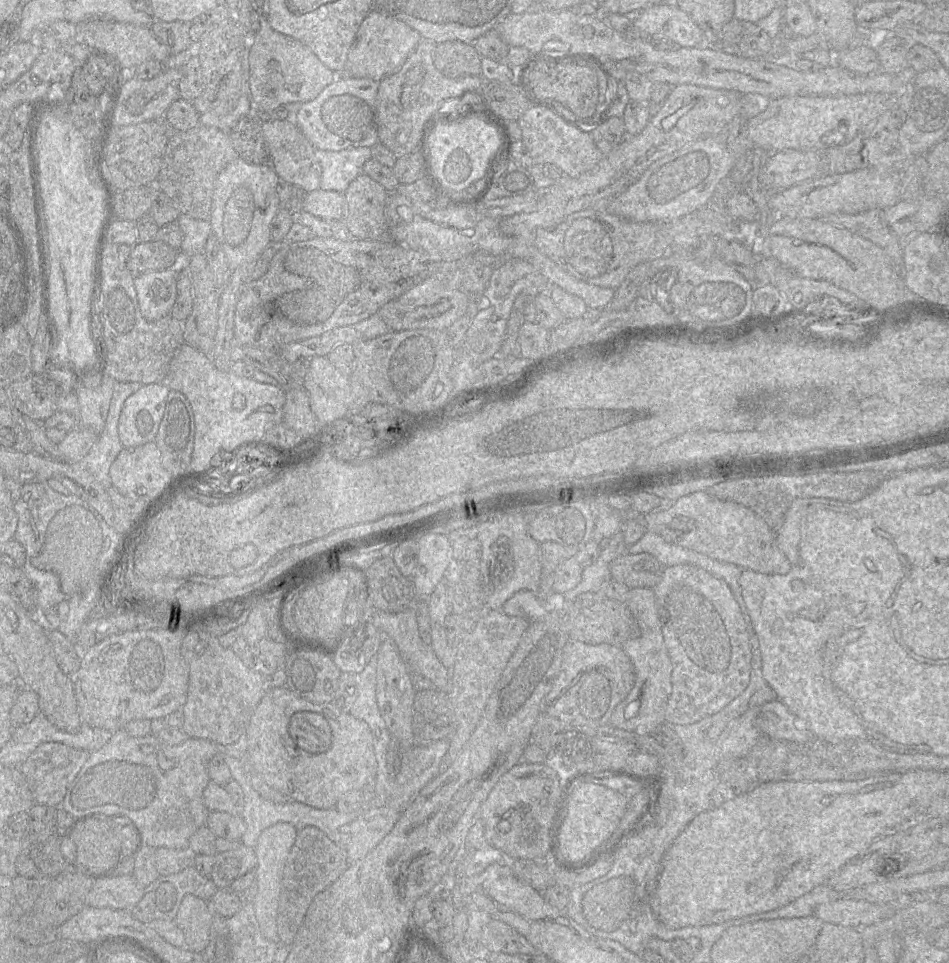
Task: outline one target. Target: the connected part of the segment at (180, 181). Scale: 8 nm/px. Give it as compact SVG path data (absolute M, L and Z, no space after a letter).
M201 124L188 130L171 131L154 185L172 200L180 214L209 220L217 174L237 157L226 131Z

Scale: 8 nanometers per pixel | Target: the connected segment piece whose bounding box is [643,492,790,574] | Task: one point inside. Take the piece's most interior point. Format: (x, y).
(723, 530)

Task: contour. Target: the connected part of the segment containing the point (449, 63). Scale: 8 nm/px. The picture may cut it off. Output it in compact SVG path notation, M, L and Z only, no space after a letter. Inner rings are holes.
M446 41L434 50L434 65L448 78L481 76L481 58L473 43Z

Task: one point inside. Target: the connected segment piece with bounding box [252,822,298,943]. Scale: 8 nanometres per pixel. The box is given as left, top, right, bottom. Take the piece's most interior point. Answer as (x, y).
(274, 844)

